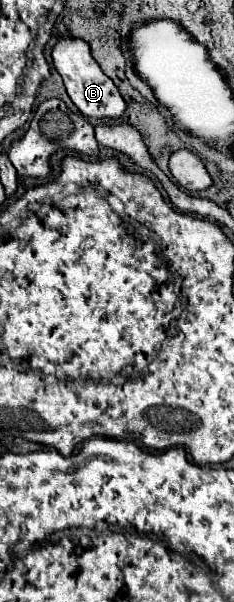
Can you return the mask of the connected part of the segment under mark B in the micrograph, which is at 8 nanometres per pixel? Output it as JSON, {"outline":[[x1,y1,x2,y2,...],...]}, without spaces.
{"outline":[[61,39,55,47,53,47,53,65,55,69,61,73,63,83,67,87,67,93,73,101,73,105,91,119,121,119,125,115,125,99,121,97,117,85,103,73,103,69,99,67,99,63,93,59,89,45,81,39]]}

